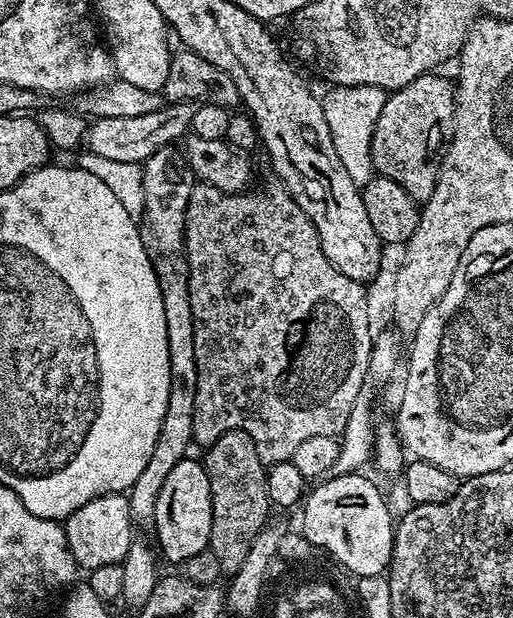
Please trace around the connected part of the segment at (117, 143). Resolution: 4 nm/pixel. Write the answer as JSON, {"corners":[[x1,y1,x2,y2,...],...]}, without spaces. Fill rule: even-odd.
{"corners":[[172,101,154,113,142,114,140,117,95,118,87,128,85,142,88,151,113,162,143,164,161,147,180,141,188,133,197,109,198,105,194,101]]}

